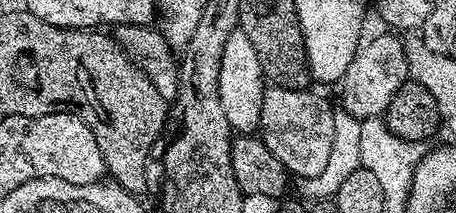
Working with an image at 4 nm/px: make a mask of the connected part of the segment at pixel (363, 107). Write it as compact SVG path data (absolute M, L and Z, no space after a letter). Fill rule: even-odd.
M391 32L388 33L374 38L373 41L365 40L360 48L356 50L350 67L344 72L342 84L339 86L341 88L339 104L350 115L363 119L365 117L380 117L381 115L387 114L390 99L400 90L402 83L409 80L408 55L405 42L400 42L398 38L391 37L391 35L396 35L393 35Z

